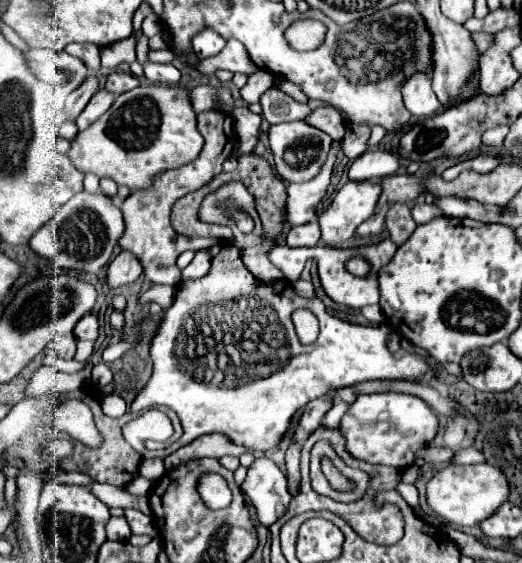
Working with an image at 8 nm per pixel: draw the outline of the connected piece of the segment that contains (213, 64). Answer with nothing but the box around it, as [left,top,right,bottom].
[199,40,259,74]

